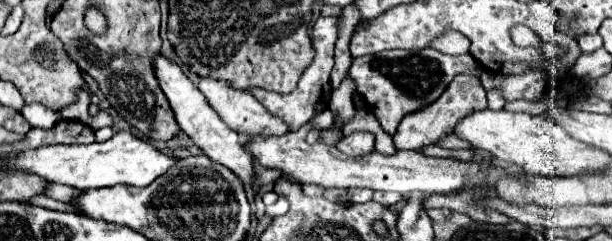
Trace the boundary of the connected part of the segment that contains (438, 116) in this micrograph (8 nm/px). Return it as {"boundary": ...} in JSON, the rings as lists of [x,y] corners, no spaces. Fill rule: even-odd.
{"boundary":[[[457,75],[451,85],[445,89],[443,97],[439,97],[439,101],[435,101],[431,105],[424,107],[419,113],[411,113],[411,117],[405,117],[397,129],[397,133],[393,135],[393,145],[395,149],[409,149],[409,151],[421,151],[427,145],[435,145],[441,137],[449,135],[455,125],[475,113],[487,107],[487,99],[485,99],[485,89],[479,81],[479,77],[475,75]]]}

